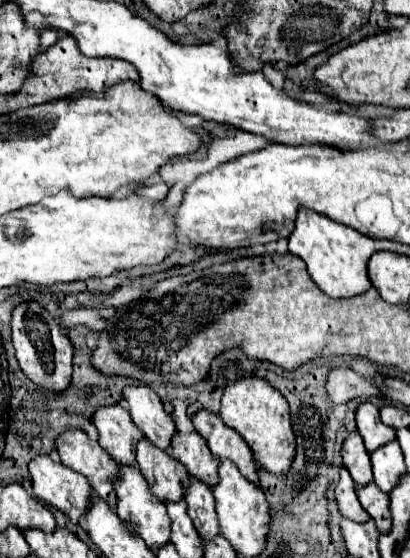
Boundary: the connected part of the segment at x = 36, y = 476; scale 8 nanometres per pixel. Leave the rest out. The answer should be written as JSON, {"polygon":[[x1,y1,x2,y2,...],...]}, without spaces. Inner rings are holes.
{"polygon":[[39,454,29,462,29,474,31,474,31,482,33,482,33,494,41,502,65,512,73,522,77,522,85,514,85,510,89,506,89,498,93,496,93,488,89,486,89,482,85,478,81,478,81,474,77,474,75,470,67,468,65,464,53,460,47,454]]}

